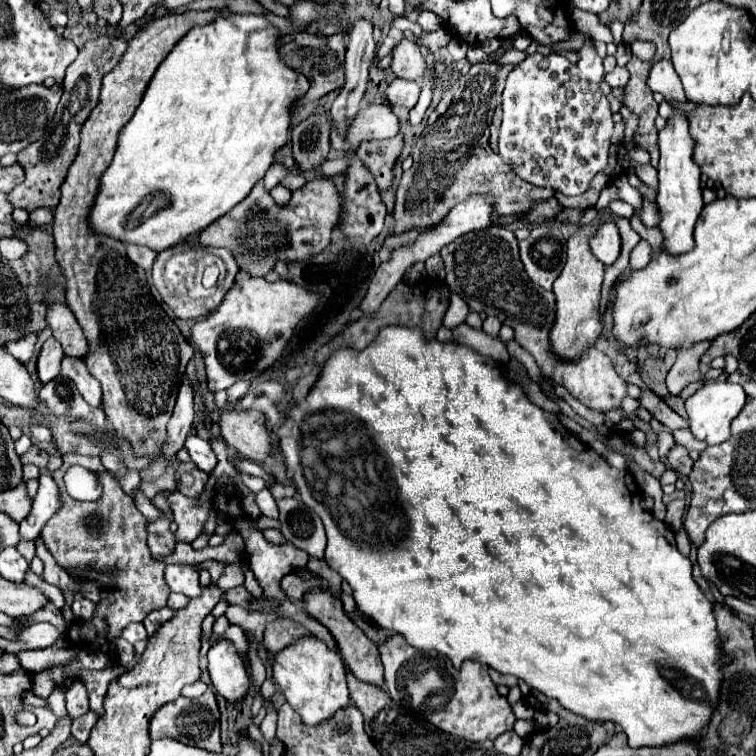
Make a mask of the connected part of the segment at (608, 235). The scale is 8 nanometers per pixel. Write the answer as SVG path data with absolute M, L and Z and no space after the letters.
M604 223L604 227L598 227L596 235L590 239L592 243L592 253L596 255L596 259L600 259L604 265L612 265L618 255L620 255L620 247L622 247L622 239L618 233L618 227L614 223Z

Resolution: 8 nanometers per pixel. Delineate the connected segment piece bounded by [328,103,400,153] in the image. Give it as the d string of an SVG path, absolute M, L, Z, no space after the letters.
M368 103L366 107L362 107L356 113L356 119L352 121L352 125L346 129L346 133L336 131L332 117L328 117L328 121L332 123L330 145L332 149L342 153L354 151L356 147L360 147L362 141L390 139L400 129L398 117L392 113L392 109L388 105L378 105L378 103Z

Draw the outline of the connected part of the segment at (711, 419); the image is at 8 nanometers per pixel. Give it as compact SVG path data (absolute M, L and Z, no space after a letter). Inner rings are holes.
M708 381L704 383L694 395L686 399L686 411L688 411L688 421L690 421L690 431L694 433L696 439L706 441L708 445L722 443L730 437L730 423L732 419L744 409L748 395L744 389L736 383L730 381Z

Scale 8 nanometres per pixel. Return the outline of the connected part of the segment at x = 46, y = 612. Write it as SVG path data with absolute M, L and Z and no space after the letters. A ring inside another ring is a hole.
M48 603L44 609L36 611L36 613L32 615L32 619L28 619L28 621L22 621L22 619L18 619L18 623L20 623L22 627L30 627L30 625L34 625L34 623L40 623L40 621L52 623L54 627L58 627L58 631L60 631L62 635L66 635L66 631L68 631L68 623L66 623L66 619L62 617L62 611L58 611L58 609L54 607L54 603Z

